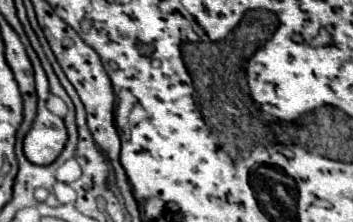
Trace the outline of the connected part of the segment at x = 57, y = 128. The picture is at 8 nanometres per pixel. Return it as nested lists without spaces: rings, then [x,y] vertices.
[[[32,63],[34,79],[36,79],[36,93],[38,93],[38,111],[32,123],[32,129],[24,137],[24,155],[34,165],[50,165],[60,155],[66,145],[66,127],[64,121],[46,109],[48,79],[40,63]]]

